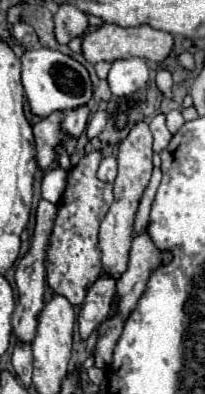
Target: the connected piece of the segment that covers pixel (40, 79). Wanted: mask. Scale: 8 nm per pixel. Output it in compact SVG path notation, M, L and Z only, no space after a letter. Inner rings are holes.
M30 49L22 55L22 85L32 115L48 117L54 111L72 111L92 101L92 81L84 65L54 49Z

